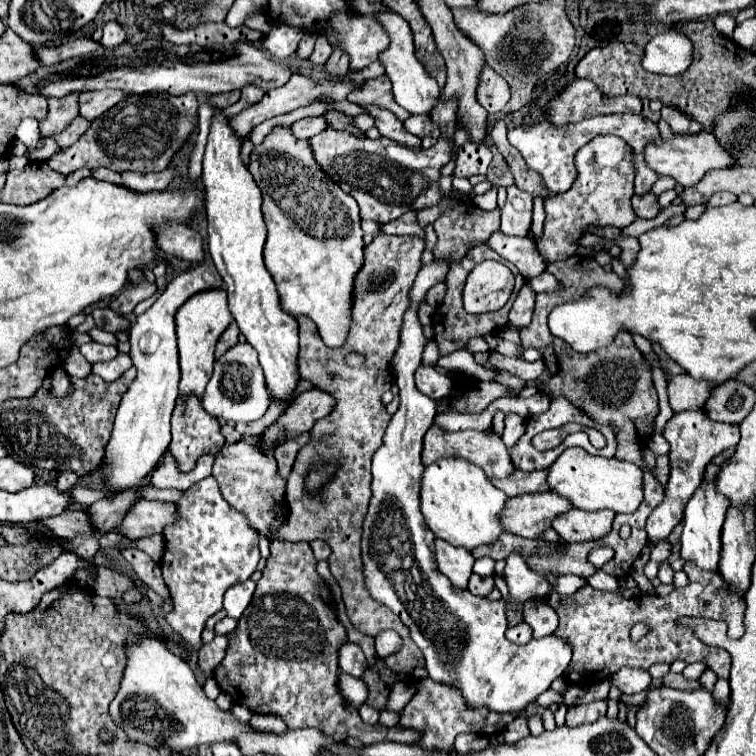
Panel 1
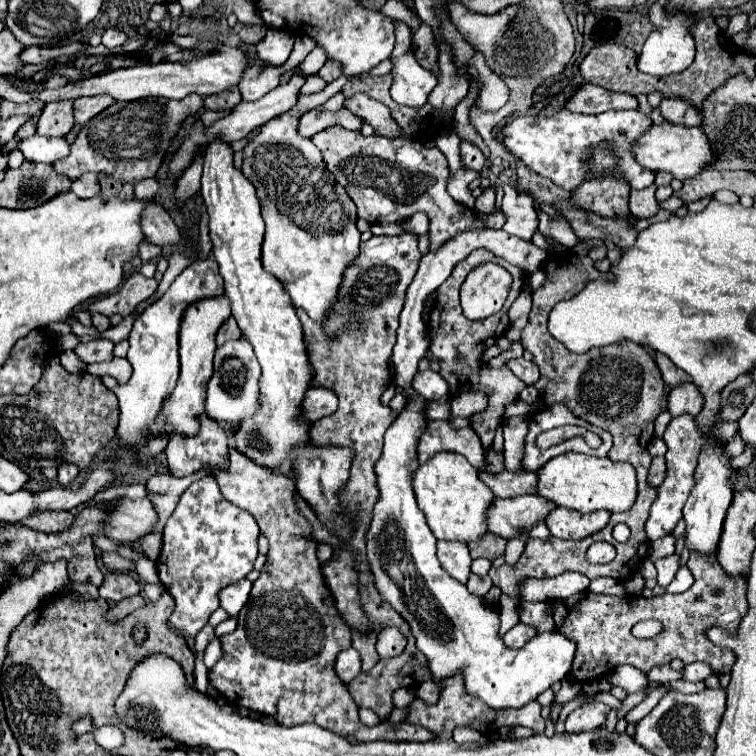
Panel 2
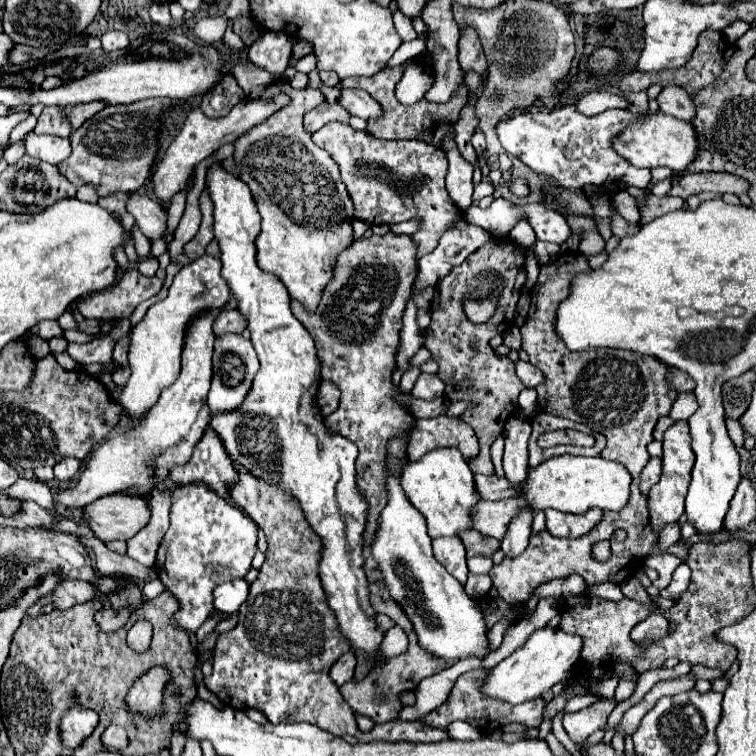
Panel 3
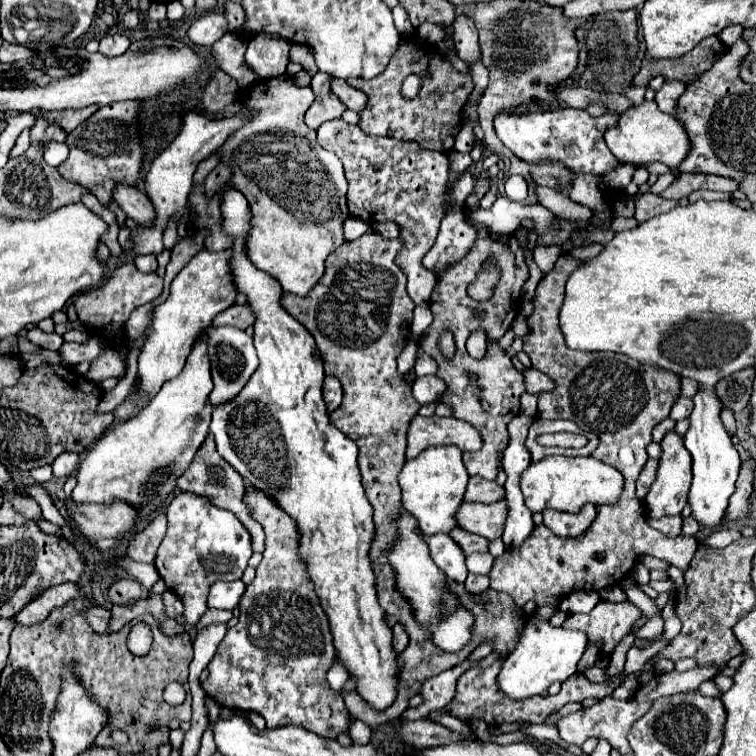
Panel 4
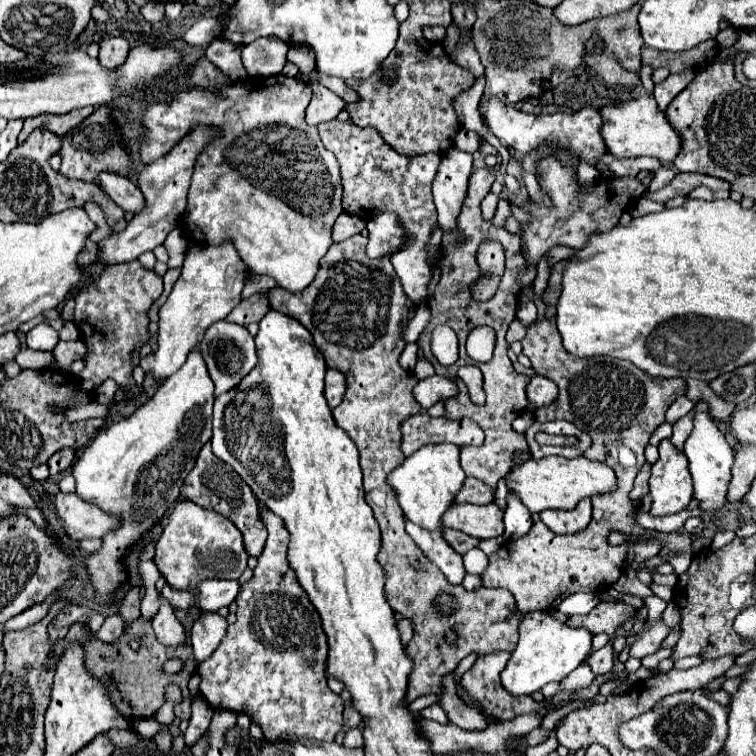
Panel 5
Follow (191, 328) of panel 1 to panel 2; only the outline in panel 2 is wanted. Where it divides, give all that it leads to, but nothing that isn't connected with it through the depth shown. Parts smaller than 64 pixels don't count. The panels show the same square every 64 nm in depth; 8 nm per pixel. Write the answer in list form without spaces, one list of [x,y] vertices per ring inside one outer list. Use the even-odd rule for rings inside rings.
[[[226,296],[204,298],[186,308],[180,324],[180,378],[168,402],[164,404],[164,424],[162,420],[158,420],[158,424],[152,426],[154,432],[164,430],[168,434],[180,432],[186,436],[194,436],[198,432],[196,416],[204,412],[204,396],[206,396],[206,384],[212,376],[216,334],[228,318],[230,318],[230,304]]]

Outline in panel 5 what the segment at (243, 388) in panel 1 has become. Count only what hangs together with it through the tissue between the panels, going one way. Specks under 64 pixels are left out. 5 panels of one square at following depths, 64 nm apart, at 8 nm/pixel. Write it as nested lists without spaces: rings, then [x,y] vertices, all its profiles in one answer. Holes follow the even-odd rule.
[[[220,320],[216,324],[212,324],[202,342],[198,344],[198,348],[202,350],[204,354],[204,360],[206,360],[206,366],[208,366],[208,372],[210,372],[210,378],[216,386],[214,390],[214,396],[222,396],[226,392],[230,392],[232,388],[236,388],[242,378],[256,366],[256,348],[254,348],[254,338],[250,336],[250,332],[240,326],[240,324],[230,324],[226,320]]]

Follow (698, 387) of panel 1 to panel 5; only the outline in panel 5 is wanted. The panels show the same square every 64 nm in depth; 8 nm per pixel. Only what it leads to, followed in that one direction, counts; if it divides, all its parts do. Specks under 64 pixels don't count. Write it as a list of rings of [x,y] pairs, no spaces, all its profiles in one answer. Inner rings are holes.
[[[680,396],[680,398],[678,398],[678,400],[668,408],[668,412],[666,412],[666,420],[674,424],[678,418],[686,416],[692,408],[694,408],[694,402],[692,402],[692,400],[688,400],[686,396]]]

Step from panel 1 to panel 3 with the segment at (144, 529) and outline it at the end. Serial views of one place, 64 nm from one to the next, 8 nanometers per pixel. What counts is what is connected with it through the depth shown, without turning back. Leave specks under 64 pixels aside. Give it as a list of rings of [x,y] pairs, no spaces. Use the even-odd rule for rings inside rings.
[[[126,494],[102,496],[84,508],[88,526],[102,542],[130,540],[136,536],[150,520],[150,506],[142,498],[132,498]]]

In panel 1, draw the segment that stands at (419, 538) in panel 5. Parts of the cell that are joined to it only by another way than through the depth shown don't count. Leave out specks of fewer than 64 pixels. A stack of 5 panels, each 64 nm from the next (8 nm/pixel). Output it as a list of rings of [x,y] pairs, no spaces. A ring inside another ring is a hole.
[[[440,538],[434,540],[434,548],[436,548],[436,562],[438,562],[440,572],[444,576],[448,576],[448,580],[456,588],[466,590],[468,588],[468,578],[472,574],[474,556],[466,548],[450,546],[448,542],[444,542]]]

